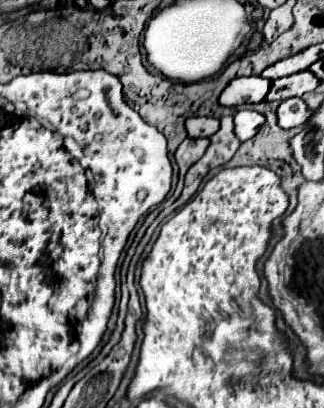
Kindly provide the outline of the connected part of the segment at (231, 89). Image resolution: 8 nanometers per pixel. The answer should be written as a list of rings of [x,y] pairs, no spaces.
[[[249,76],[249,78],[235,78],[223,90],[219,102],[223,106],[239,106],[239,104],[255,104],[263,102],[271,88],[271,80],[263,76]]]

